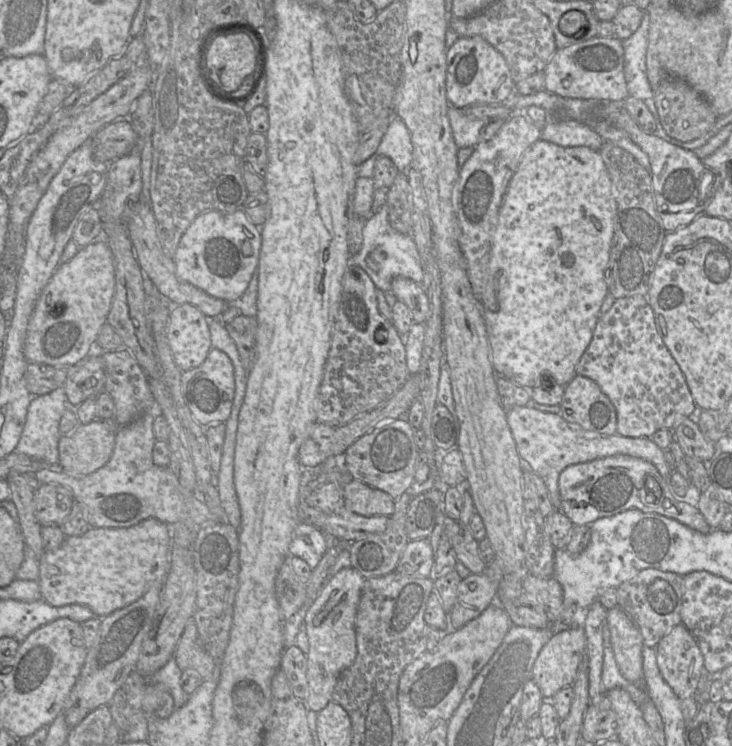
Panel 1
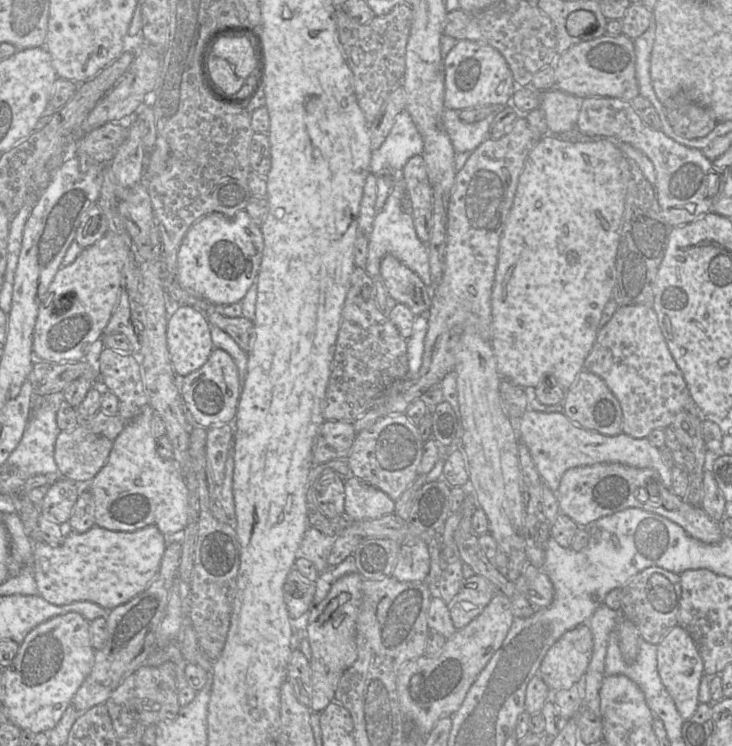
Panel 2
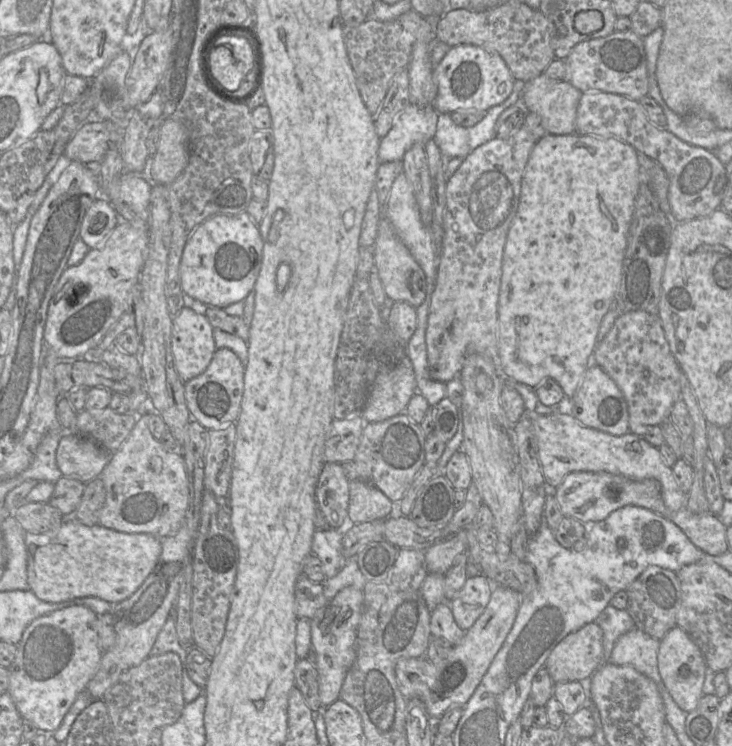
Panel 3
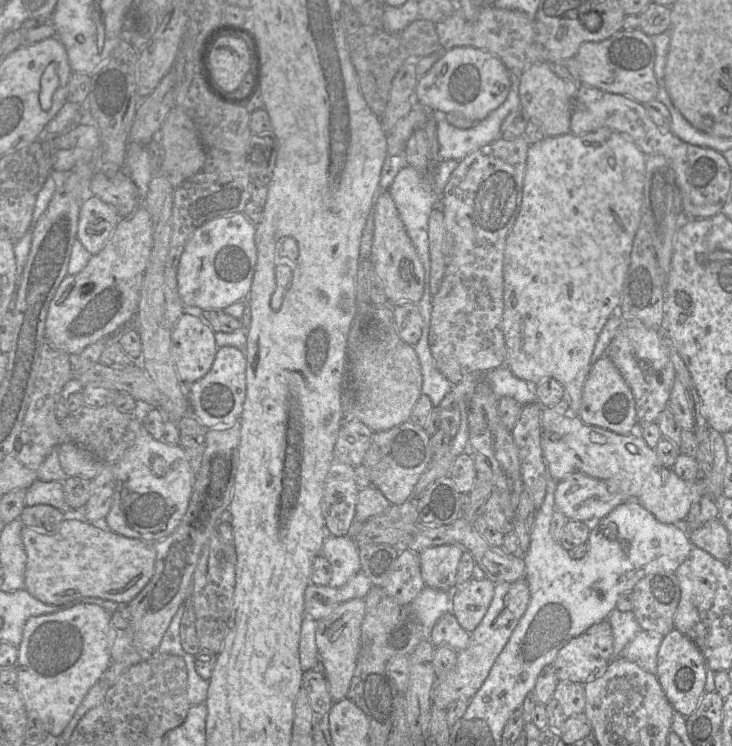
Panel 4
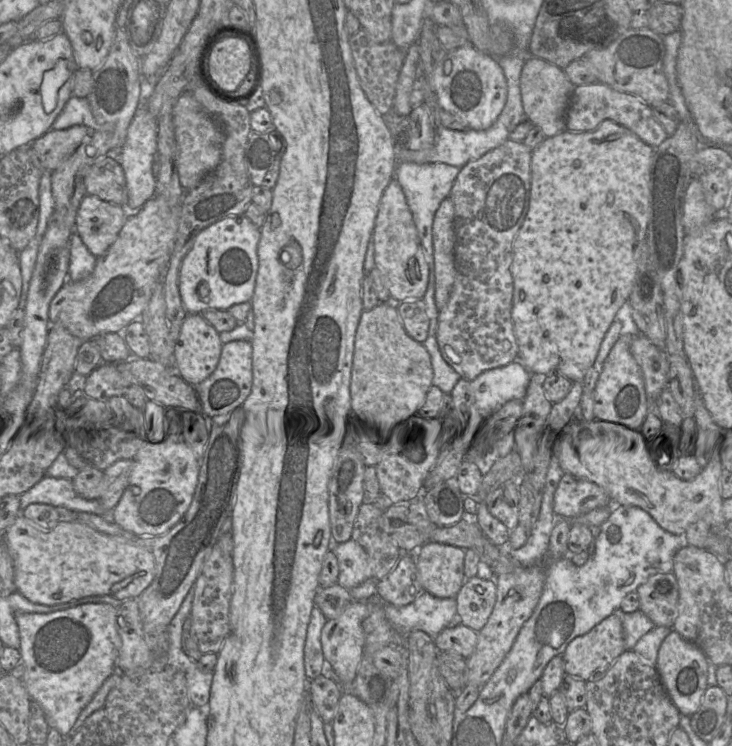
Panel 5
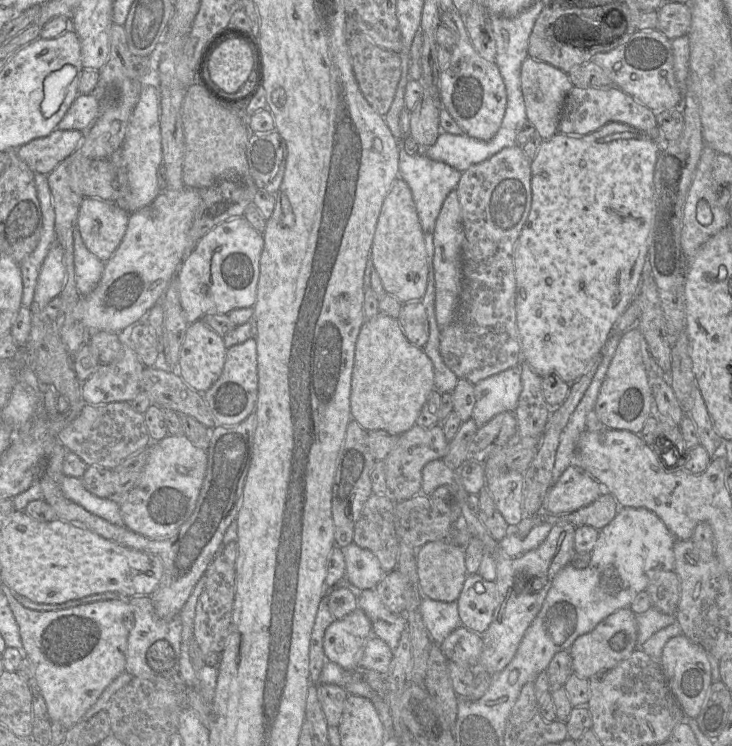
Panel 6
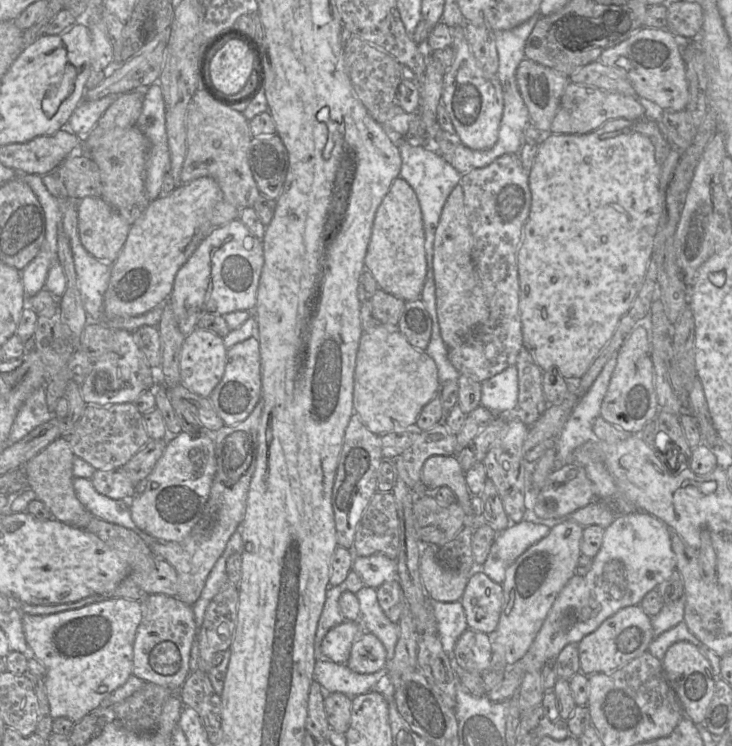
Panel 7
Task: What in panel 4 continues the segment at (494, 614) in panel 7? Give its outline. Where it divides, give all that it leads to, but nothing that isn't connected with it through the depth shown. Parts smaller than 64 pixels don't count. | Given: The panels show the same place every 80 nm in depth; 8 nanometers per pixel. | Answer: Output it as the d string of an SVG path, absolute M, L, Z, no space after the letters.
M487 578L470 579L451 592L452 613L471 633L485 616L494 596L495 584Z

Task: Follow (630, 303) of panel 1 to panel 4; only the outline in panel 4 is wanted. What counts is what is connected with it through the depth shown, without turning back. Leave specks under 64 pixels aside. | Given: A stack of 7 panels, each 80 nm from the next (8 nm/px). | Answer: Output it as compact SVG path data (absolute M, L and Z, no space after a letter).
M637 319L623 320L604 354L615 364L633 393L638 425L657 422L660 412L668 406L675 380L669 343L663 330L648 328Z

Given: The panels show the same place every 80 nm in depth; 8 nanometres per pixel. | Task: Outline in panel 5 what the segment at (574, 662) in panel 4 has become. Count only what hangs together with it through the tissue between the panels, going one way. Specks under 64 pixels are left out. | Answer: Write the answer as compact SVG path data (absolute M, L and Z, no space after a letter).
M619 613L611 615L595 625L589 632L574 638L562 654L566 675L588 681L594 675L602 675L625 651L624 632Z

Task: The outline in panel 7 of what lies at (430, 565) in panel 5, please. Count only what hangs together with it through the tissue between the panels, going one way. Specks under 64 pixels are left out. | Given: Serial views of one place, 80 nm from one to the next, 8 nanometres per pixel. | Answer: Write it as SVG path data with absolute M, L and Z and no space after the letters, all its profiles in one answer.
M423 544L419 571L425 593L430 600L454 602L462 598L469 577L440 564L436 547Z

